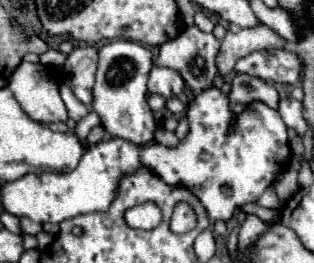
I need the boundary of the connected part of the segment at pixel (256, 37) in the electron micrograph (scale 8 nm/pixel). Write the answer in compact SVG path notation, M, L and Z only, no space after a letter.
M259 23L255 27L247 27L241 29L239 33L231 33L227 31L225 39L221 41L221 51L217 55L217 67L219 73L225 77L229 73L233 73L235 63L253 53L253 51L267 51L267 49L283 49L287 45L287 41L275 33L271 27Z

